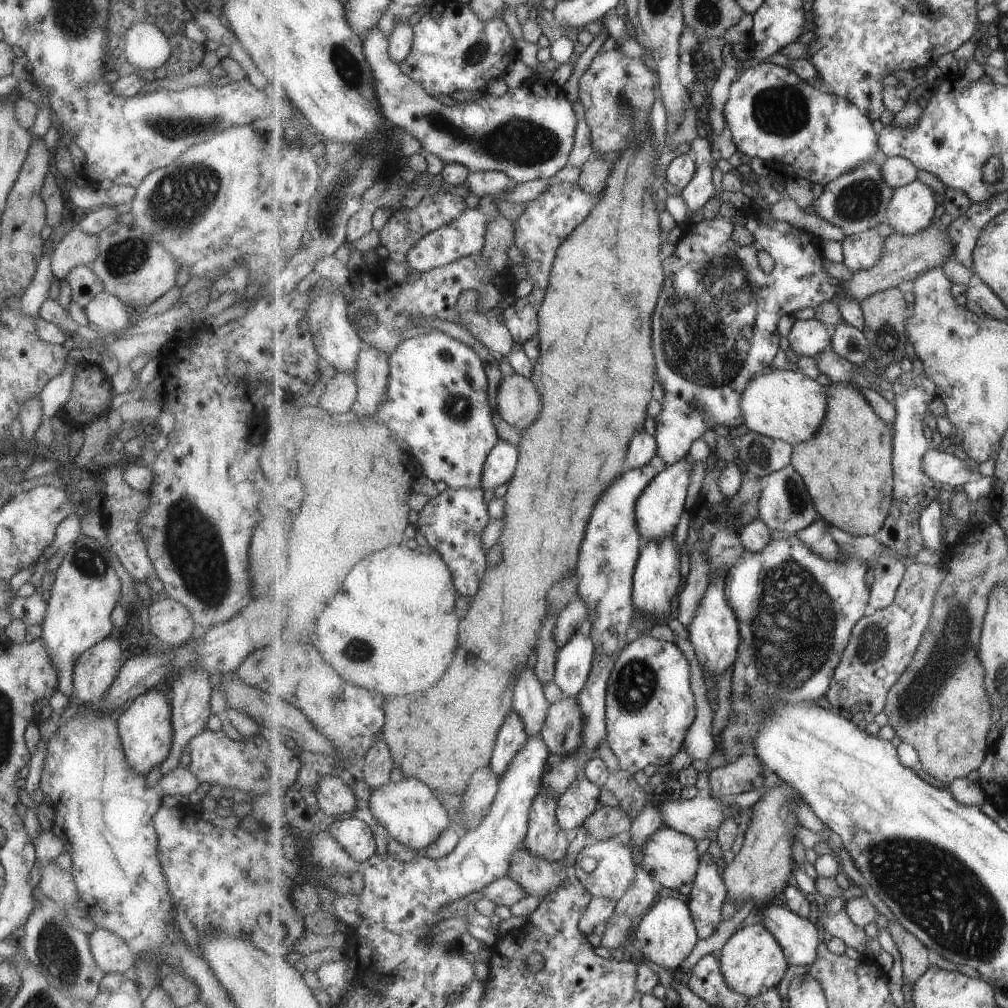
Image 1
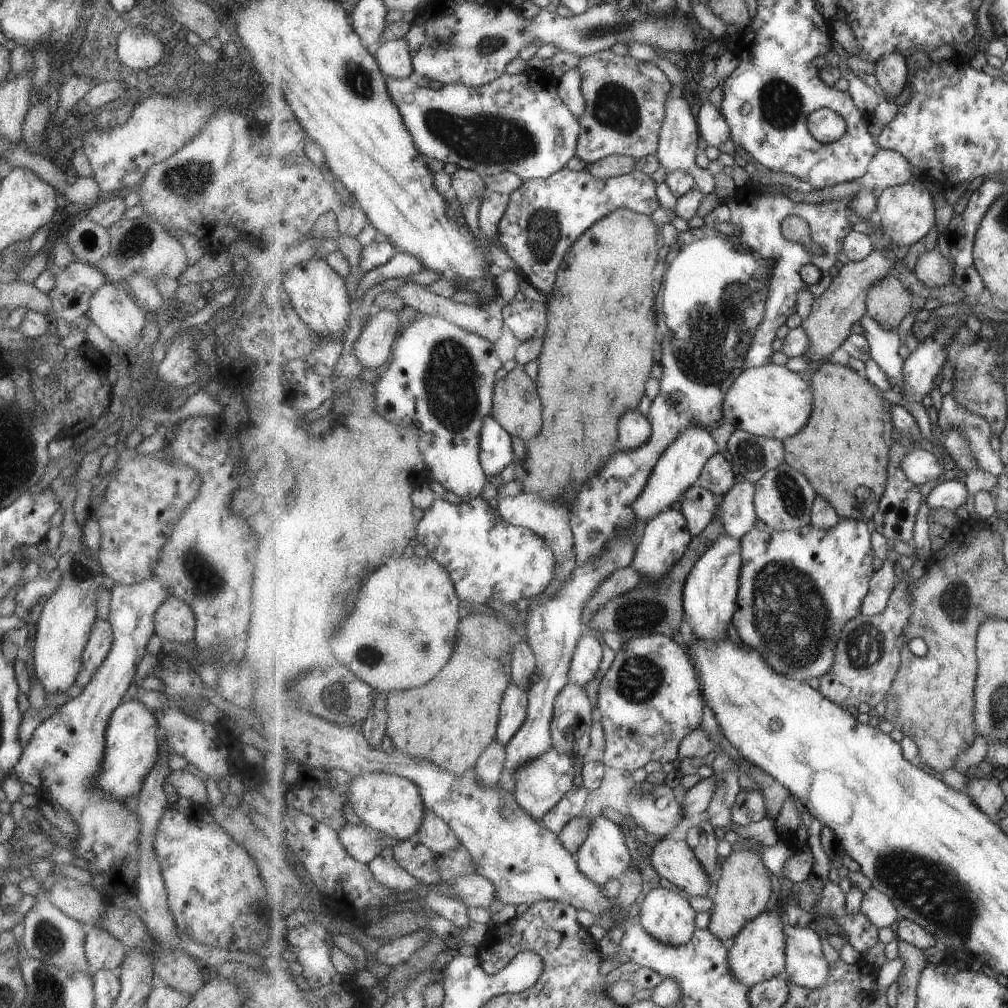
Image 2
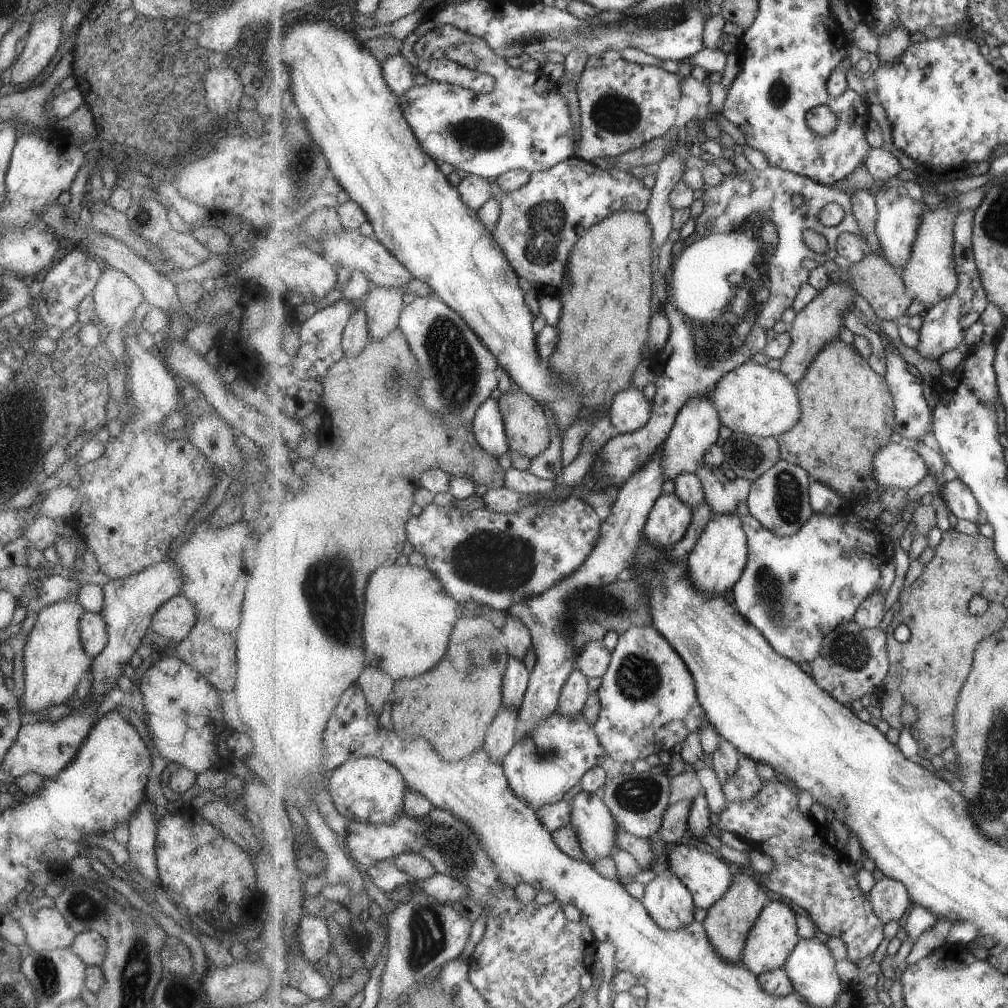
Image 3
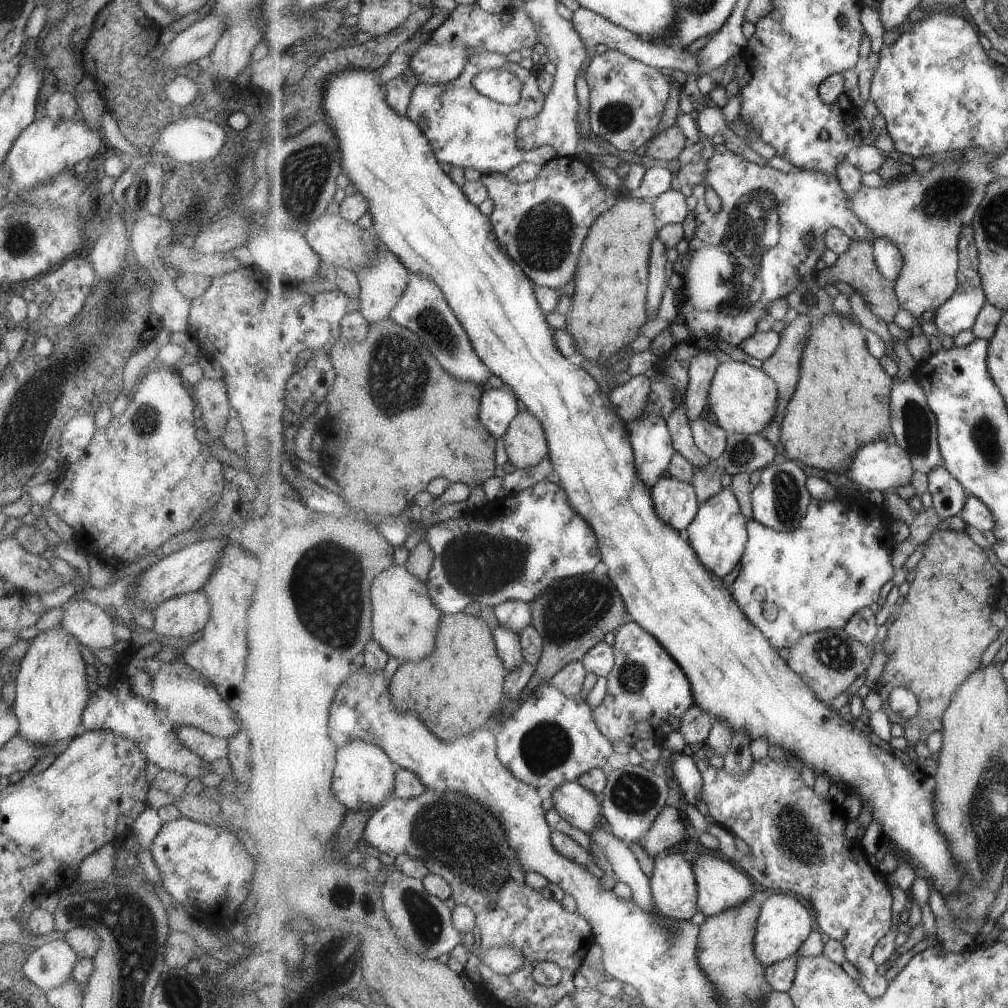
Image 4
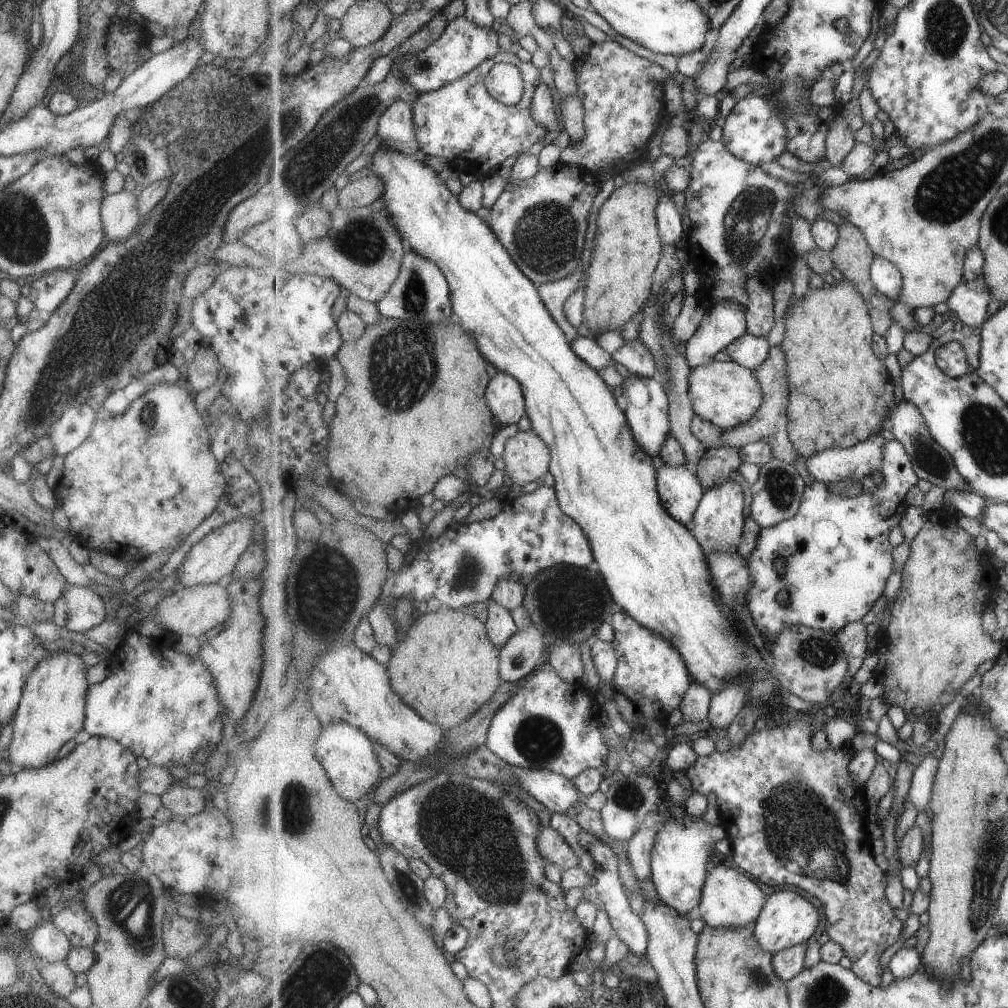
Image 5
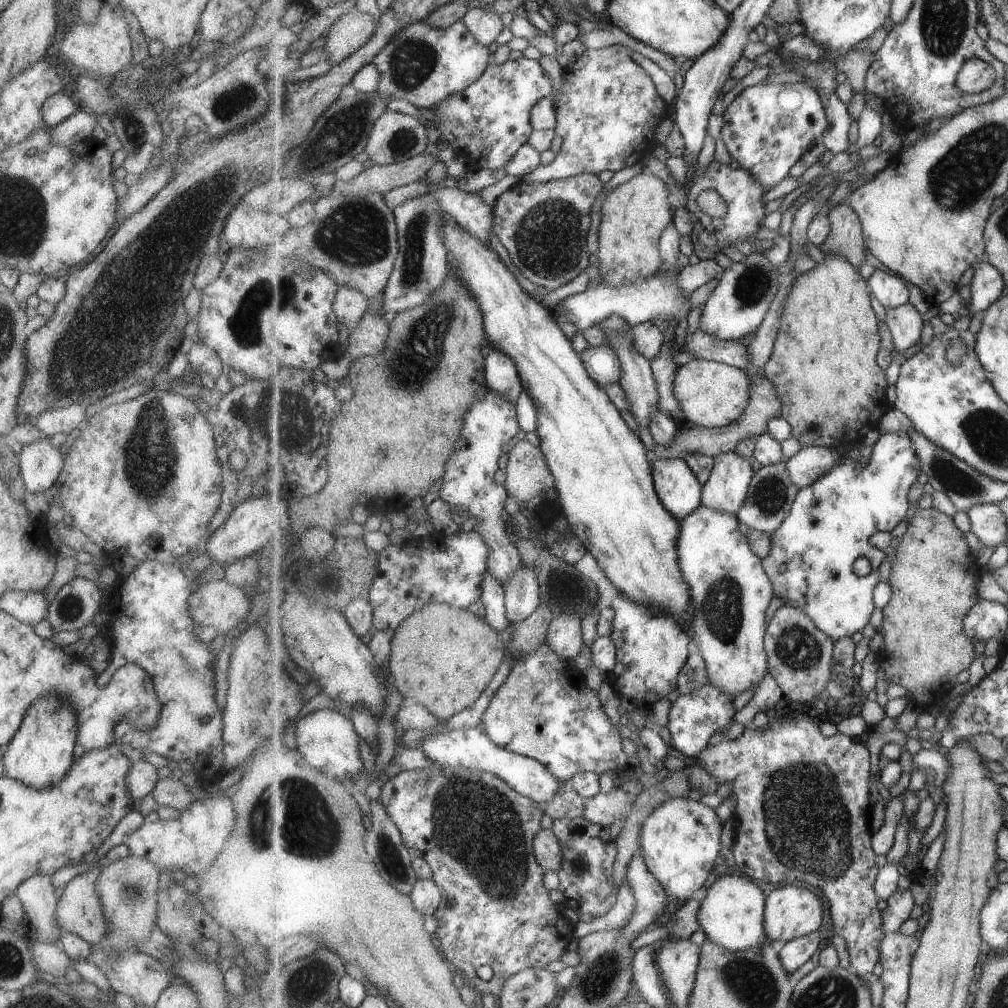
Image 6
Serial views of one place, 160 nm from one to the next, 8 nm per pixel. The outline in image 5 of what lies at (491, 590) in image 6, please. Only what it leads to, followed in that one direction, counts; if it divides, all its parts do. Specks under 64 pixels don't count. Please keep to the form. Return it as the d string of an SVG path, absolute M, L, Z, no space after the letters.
M490 601L488 604L488 633L490 634L490 639L502 650L505 644L518 634L520 628L508 608L493 601Z

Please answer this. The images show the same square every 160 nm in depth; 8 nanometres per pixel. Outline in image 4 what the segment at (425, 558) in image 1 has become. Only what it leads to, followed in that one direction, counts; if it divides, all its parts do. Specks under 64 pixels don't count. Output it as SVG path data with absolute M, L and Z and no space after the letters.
M393 565L379 573L372 585L373 634L383 650L400 663L419 662L435 650L435 640L444 613L433 602L428 586L405 565Z

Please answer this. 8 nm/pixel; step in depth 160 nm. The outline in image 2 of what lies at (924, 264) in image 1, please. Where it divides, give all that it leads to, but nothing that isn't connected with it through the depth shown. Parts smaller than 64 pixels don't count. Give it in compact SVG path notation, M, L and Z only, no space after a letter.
M894 246L894 250L873 250L863 261L848 261L833 278L831 286L823 296L815 298L809 318L805 318L803 328L811 338L811 348L803 354L811 362L824 362L851 336L851 328L868 315L867 298L875 282L883 281L887 274L895 271L895 260L902 260Z

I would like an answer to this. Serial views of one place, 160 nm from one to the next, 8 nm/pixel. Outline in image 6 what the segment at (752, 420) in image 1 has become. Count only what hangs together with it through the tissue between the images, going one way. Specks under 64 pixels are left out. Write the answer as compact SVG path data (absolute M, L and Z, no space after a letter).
M695 359L684 366L680 366L675 374L675 398L681 402L688 425L716 428L731 425L743 412L751 401L750 375L741 368L726 363Z

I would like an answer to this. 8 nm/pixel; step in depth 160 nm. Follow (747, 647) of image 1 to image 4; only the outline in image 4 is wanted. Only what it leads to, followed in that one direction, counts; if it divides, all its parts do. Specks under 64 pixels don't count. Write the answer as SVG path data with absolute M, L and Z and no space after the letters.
M840 497L834 501L813 499L801 526L794 531L776 531L748 519L750 534L740 571L731 591L743 612L777 648L795 646L805 635L825 629L845 629L850 618L861 609L881 603L883 586L895 576L892 554L897 541L890 530L895 516L887 504L877 506Z

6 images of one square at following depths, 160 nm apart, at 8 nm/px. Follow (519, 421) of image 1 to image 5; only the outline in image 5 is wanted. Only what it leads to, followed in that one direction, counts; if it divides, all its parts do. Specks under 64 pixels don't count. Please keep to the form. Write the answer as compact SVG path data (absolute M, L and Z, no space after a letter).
M533 429L531 432L518 430L510 435L505 442L503 459L506 461L505 473L510 476L513 483L517 483L528 490L532 486L539 485L545 474L550 472L552 454L547 443L539 438L539 435Z

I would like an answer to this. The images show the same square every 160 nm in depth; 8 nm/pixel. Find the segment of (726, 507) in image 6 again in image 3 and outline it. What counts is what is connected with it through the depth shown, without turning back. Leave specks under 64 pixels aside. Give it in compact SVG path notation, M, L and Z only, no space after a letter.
M714 513L712 521L705 527L699 542L695 545L693 552L690 554L687 566L690 568L690 579L696 587L704 591L707 595L727 596L727 591L733 592L734 586L743 576L744 570L748 563L748 536L744 528L742 517L736 513L732 515L722 515Z

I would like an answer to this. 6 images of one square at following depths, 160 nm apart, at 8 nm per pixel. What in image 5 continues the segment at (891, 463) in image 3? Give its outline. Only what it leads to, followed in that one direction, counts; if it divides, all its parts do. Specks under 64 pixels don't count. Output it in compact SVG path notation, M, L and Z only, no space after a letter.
M883 436L861 442L850 448L827 448L806 459L809 476L825 483L839 480L858 480L872 478L881 471L887 440Z

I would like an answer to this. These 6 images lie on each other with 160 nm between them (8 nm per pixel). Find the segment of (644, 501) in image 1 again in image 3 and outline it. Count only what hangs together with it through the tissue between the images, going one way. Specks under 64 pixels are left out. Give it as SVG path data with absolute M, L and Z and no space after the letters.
M702 395L693 397L679 413L678 421L674 424L674 429L663 444L662 467L666 479L674 480L681 476L681 473L697 474L698 465L703 465L705 453L715 443L721 443L719 430L721 430L721 419L718 410L711 406L712 397Z

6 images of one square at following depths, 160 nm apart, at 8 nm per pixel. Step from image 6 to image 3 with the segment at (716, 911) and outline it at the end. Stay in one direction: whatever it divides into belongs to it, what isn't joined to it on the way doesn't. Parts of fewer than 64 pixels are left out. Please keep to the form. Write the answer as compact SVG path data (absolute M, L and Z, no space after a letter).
M680 844L674 846L666 858L667 868L676 873L694 894L694 901L699 911L707 912L734 884L734 873L730 864L719 854L701 852L697 848Z

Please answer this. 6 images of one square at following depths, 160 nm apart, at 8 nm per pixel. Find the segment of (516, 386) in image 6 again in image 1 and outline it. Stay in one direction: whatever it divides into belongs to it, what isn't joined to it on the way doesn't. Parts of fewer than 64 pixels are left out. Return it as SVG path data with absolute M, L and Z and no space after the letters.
M500 440L487 457L482 474L484 490L497 490L503 484L509 484L520 462L518 445Z

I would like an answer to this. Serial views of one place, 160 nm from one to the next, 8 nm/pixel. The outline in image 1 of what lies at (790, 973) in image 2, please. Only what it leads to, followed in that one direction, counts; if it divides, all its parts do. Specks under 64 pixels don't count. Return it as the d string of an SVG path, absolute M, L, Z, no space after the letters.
M779 901L759 911L763 915L762 923L776 936L790 965L814 964L820 943L813 918L799 916Z

